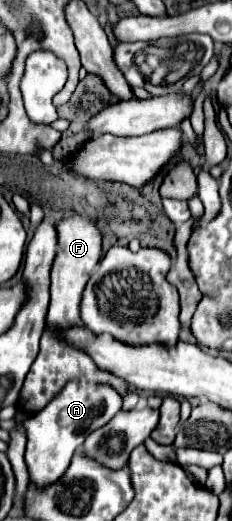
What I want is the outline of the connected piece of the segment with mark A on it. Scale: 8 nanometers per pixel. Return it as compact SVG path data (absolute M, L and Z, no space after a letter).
M68 382L40 414L34 414L24 422L26 434L28 434L28 446L26 446L26 464L30 472L30 482L34 482L38 488L48 486L50 482L56 482L66 468L70 466L70 458L78 446L84 444L84 438L108 424L112 416L122 408L122 396L108 384L100 382Z

